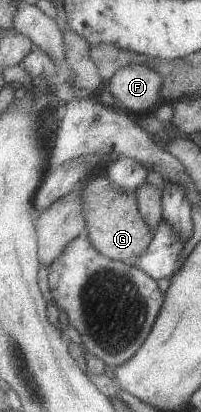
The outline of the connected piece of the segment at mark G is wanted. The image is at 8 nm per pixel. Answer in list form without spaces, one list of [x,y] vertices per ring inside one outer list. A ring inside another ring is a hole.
[[[98,177],[84,183],[82,201],[87,225],[86,235],[92,245],[108,259],[138,266],[140,257],[154,241],[155,233],[152,233],[150,225],[144,221],[137,193],[126,193],[116,187],[108,177]]]

